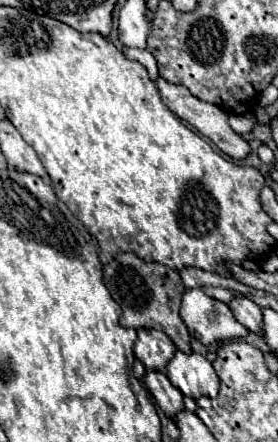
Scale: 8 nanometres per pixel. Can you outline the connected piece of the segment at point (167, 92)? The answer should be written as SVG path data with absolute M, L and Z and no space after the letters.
M163 78L157 80L157 88L159 88L159 92L161 92L163 102L169 106L169 110L171 110L173 114L177 114L181 120L187 120L191 126L195 126L203 136L207 136L209 140L213 140L213 142L217 144L217 148L219 148L223 154L227 154L227 156L231 156L231 158L235 158L235 160L245 160L245 158L247 158L247 154L249 154L249 144L243 140L243 136L239 136L239 134L235 134L235 132L231 130L231 126L227 124L227 116L229 116L229 114L227 114L225 110L221 110L221 108L215 106L215 104L201 102L199 98L191 96L185 86L171 84L171 82L163 80Z

